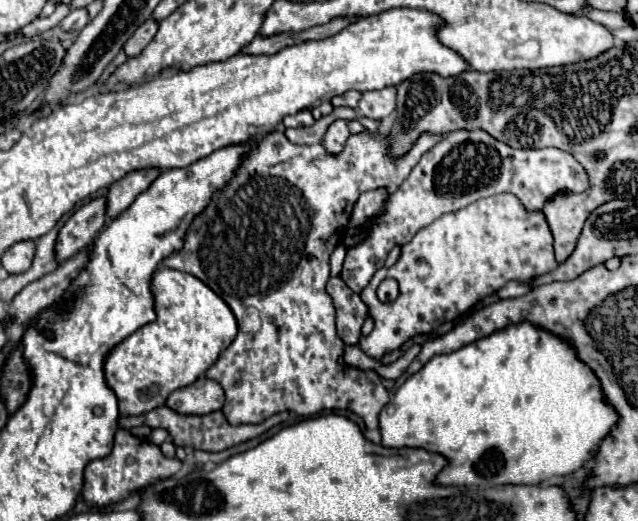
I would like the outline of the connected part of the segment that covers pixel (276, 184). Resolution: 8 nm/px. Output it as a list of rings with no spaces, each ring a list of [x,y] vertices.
[[[379,130],[351,134],[343,152],[335,156],[329,154],[323,144],[299,146],[291,144],[281,132],[269,132],[267,136],[259,138],[257,144],[243,156],[235,176],[227,182],[227,186],[217,190],[209,206],[199,216],[195,216],[185,234],[183,248],[163,260],[163,266],[167,268],[197,276],[217,296],[221,296],[231,310],[237,310],[237,314],[243,314],[239,310],[245,310],[247,306],[261,310],[261,336],[259,332],[252,335],[239,331],[229,348],[207,370],[207,376],[217,380],[225,390],[227,400],[223,410],[229,422],[261,424],[277,412],[317,416],[319,412],[347,408],[349,412],[361,416],[367,428],[377,428],[379,412],[389,402],[389,394],[373,370],[371,378],[357,381],[366,376],[368,371],[351,366],[343,368],[339,364],[343,342],[335,330],[333,302],[325,292],[325,284],[329,280],[329,256],[341,242],[343,224],[349,222],[359,194],[377,188],[385,188],[389,194],[393,194],[409,176],[419,158],[443,138],[441,134],[423,132],[413,142],[409,152],[395,156],[391,154],[389,136],[379,136]]]

